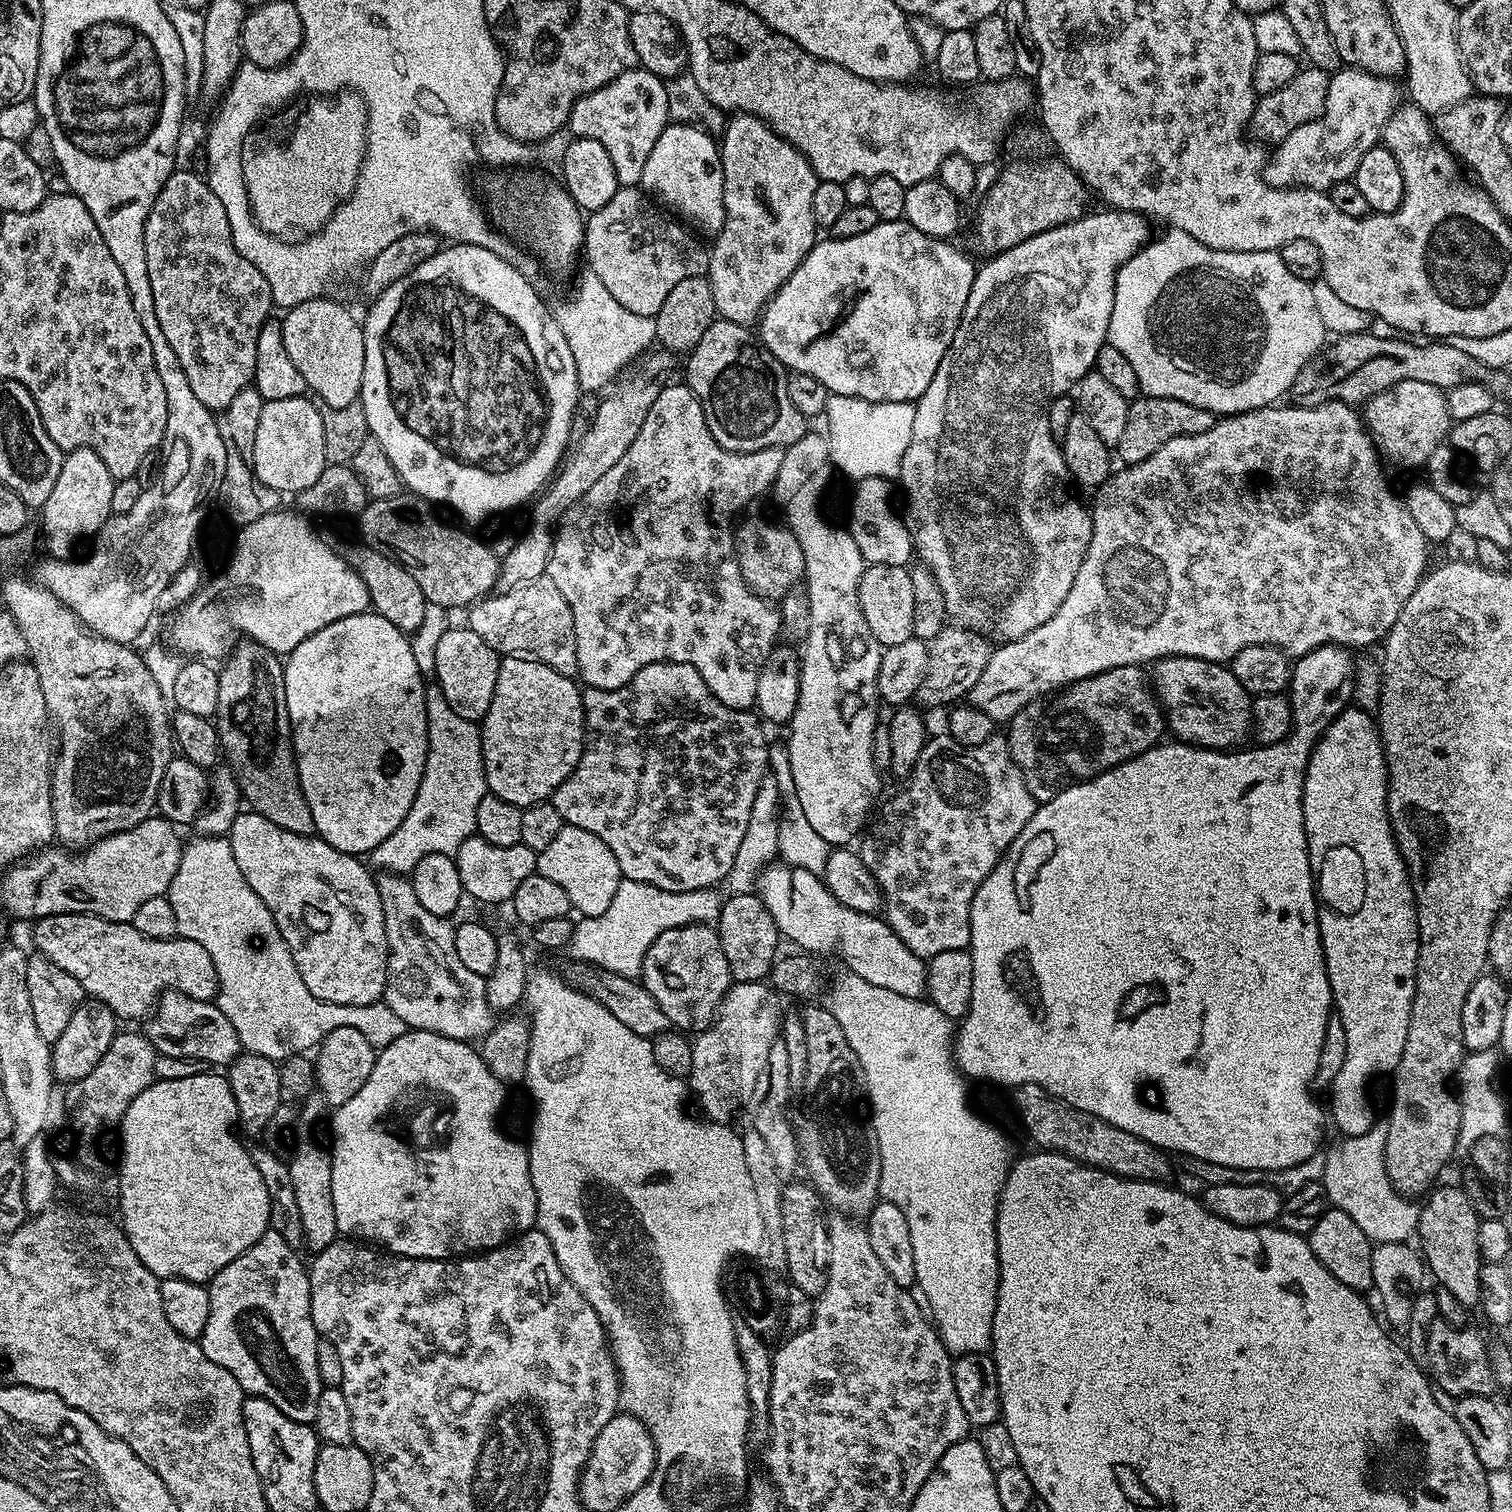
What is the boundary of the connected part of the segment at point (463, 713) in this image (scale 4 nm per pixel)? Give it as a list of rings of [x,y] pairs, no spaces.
[[[467,626],[448,628],[436,640],[436,649],[432,652],[432,664],[436,667],[435,683],[440,685],[446,702],[454,714],[467,720],[483,721],[486,710],[494,698],[494,686],[498,682],[498,670],[501,657],[474,630]]]

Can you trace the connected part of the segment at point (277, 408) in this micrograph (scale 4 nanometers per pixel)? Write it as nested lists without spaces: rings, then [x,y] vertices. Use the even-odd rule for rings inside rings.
[[[307,395],[298,398],[265,400],[262,418],[258,418],[258,434],[254,434],[254,470],[266,487],[281,494],[298,494],[314,482],[326,466],[322,442],[323,411],[308,401]]]

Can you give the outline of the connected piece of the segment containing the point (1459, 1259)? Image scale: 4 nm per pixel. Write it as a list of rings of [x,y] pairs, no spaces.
[[[1436,1186],[1427,1193],[1424,1208],[1418,1212],[1419,1247],[1427,1271],[1436,1275],[1443,1291],[1454,1294],[1458,1302],[1472,1310],[1480,1302],[1480,1270],[1482,1261],[1478,1250],[1478,1226],[1481,1219],[1477,1216],[1470,1198],[1463,1187],[1440,1188]]]

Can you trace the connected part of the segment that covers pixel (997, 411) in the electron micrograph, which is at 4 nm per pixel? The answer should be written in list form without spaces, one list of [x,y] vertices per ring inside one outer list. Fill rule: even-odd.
[[[1089,211],[1079,220],[1072,220],[1068,224],[1060,224],[1057,228],[1034,234],[1005,252],[995,253],[984,265],[981,263],[977,267],[974,286],[970,290],[970,298],[966,298],[958,330],[942,362],[938,362],[938,370],[934,370],[930,386],[926,386],[920,399],[915,401],[916,413],[910,434],[910,446],[906,446],[898,477],[899,483],[904,483],[904,492],[908,495],[908,508],[912,511],[915,555],[919,563],[925,564],[934,574],[949,617],[957,625],[981,634],[990,634],[991,639],[996,642],[1022,638],[1030,634],[1030,630],[1038,630],[1042,622],[1050,622],[1050,618],[1058,614],[1058,606],[1066,602],[1066,594],[1070,594],[1070,586],[1074,586],[1074,578],[1078,578],[1078,566],[1082,566],[1082,558],[1086,558],[1086,550],[1090,546],[1092,518],[1089,509],[1084,509],[1068,493],[1068,467],[1060,452],[1057,437],[1053,436],[1050,430],[1048,408],[1059,396],[1071,393],[1083,376],[1095,369],[1098,350],[1102,350],[1108,339],[1110,310],[1114,308],[1116,271],[1150,239],[1150,224],[1145,217],[1133,212],[1103,211]]]

